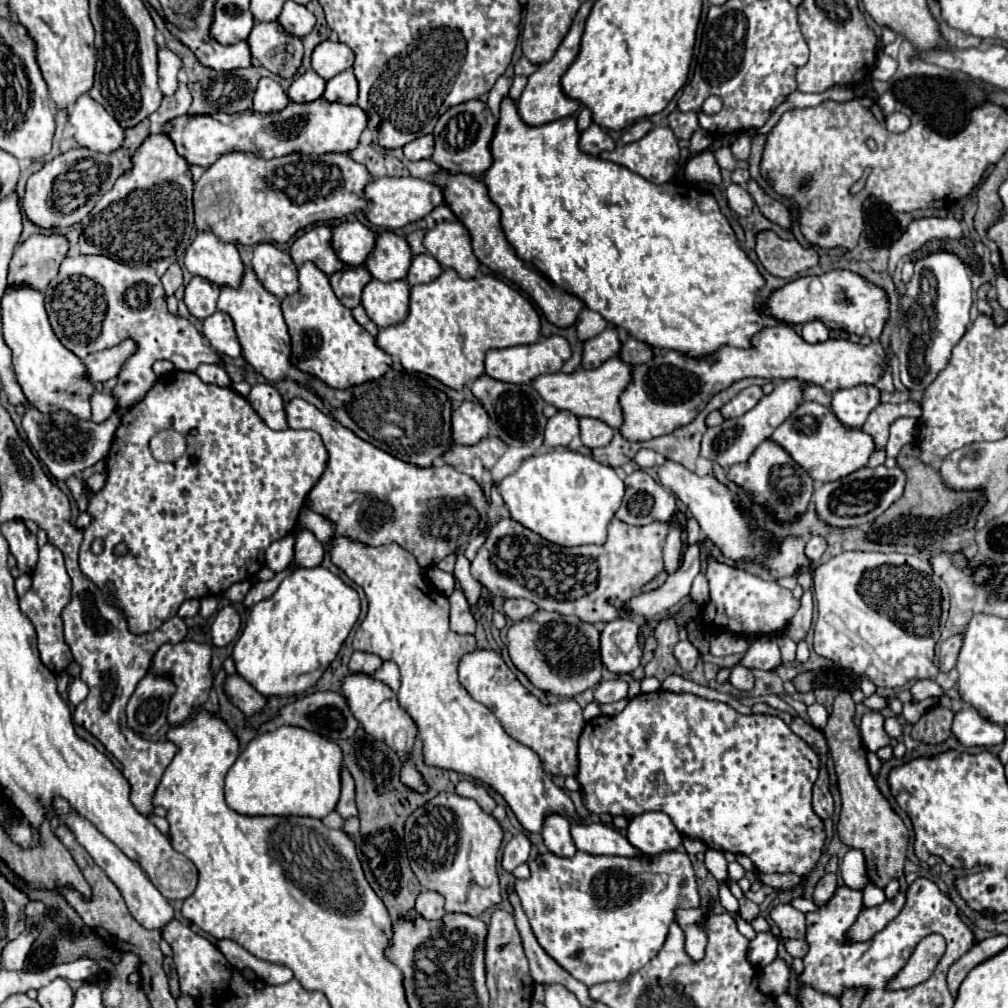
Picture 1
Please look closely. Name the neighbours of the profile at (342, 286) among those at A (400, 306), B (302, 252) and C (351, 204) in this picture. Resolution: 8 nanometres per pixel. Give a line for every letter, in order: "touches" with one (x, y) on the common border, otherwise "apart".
A: touches (363, 289)
B: touches (337, 271)
C: apart

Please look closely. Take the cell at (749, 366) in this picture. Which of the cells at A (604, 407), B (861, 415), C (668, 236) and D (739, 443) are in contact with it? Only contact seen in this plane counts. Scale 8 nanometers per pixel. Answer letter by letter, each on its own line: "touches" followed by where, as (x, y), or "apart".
A: touches (620, 396)
B: touches (853, 385)
C: touches (715, 351)
D: touches (794, 377)

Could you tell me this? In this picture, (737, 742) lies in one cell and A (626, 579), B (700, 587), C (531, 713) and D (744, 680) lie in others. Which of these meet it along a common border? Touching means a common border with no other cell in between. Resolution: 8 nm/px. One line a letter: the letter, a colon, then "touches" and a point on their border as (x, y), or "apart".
A: apart
B: apart
C: touches (577, 748)
D: apart

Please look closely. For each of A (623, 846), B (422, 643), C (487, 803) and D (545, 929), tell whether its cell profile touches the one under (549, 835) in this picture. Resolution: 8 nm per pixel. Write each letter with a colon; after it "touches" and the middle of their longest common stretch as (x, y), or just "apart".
A: touches (572, 837)
B: touches (558, 813)
C: apart
D: touches (562, 855)

